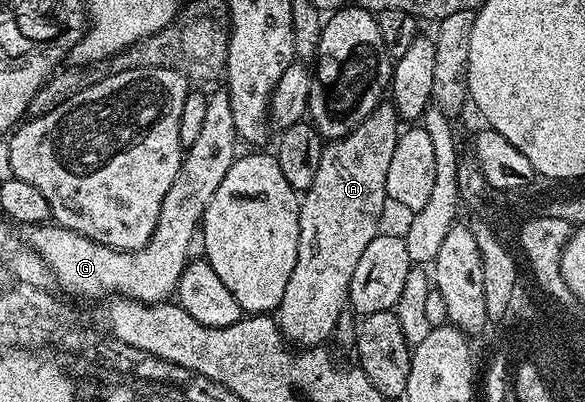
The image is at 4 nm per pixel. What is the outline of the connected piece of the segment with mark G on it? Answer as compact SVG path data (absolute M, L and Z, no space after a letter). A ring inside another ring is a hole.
M225 90L212 91L205 106L205 123L193 146L186 149L177 178L173 178L173 186L169 186L169 194L165 194L151 240L135 252L122 252L98 244L54 222L22 225L17 235L34 252L41 254L43 261L51 268L54 283L59 283L65 291L75 296L100 301L114 296L128 296L142 304L170 301L176 295L181 274L189 263L189 237L201 225L209 202L213 202L213 194L217 194L217 186L221 186L225 174L229 174L229 166L233 166L237 159L235 144L237 133L233 110L229 106L229 94Z

